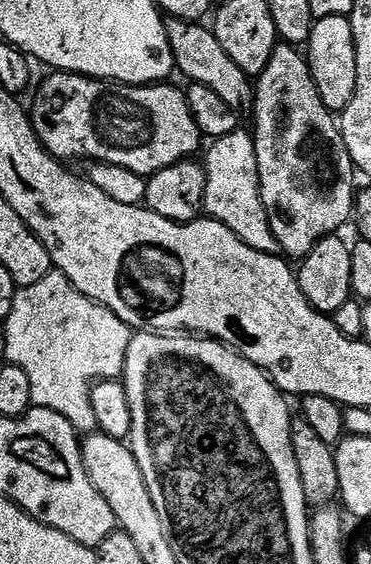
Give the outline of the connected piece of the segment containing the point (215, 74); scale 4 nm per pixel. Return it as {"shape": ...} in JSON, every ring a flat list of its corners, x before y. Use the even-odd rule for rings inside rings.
{"shape":[[168,18,166,25,178,74,183,74,191,83,200,83,213,89,213,93,217,93,217,97,221,97,221,101,225,101,225,105,234,111,246,113,254,108,255,88,252,80,243,72,241,65,237,65,237,61,233,61,233,57,221,49,221,41,217,41,210,26,202,27,204,24,199,21,173,18]]}

